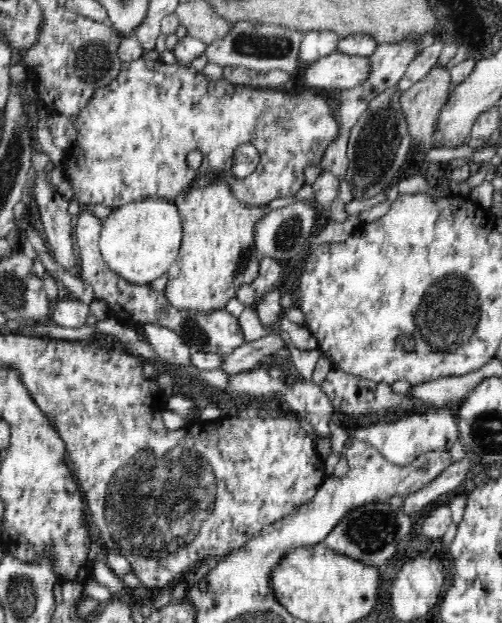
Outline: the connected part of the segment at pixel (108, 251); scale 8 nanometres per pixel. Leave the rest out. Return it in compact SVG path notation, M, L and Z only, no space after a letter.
M148 198L113 209L101 220L99 246L108 267L121 278L136 285L148 285L161 277L176 261L183 228L177 206L172 200Z

